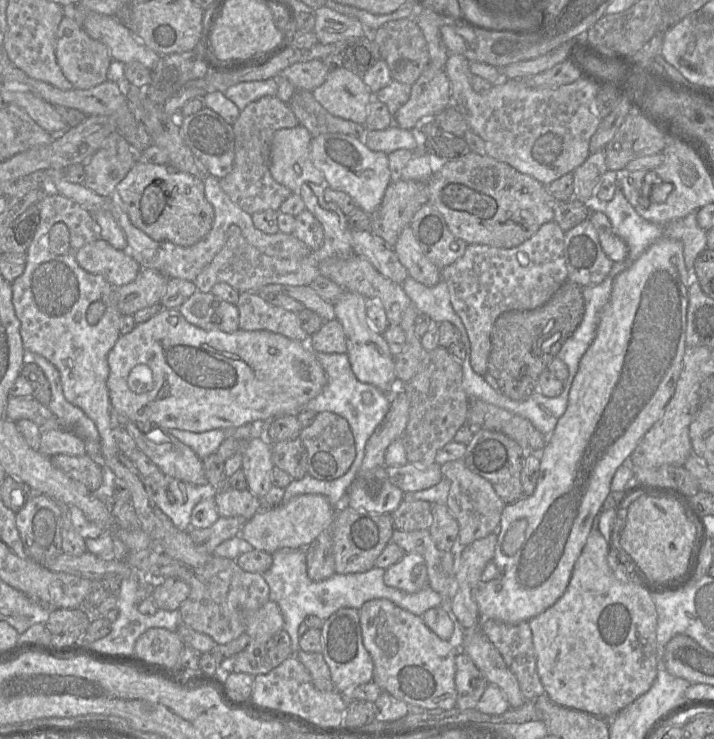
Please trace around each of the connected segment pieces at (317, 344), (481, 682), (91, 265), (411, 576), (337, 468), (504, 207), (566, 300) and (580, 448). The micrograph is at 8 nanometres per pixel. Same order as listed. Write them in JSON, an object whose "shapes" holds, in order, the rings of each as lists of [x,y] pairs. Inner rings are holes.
{"shapes":[[[[337,319],[324,321],[320,329],[309,336],[307,345],[315,353],[347,353],[342,324]]],[[[458,651],[455,666],[456,708],[476,709],[488,682],[472,659],[463,651]]],[[[98,237],[75,252],[79,266],[103,276],[114,288],[133,281],[141,266],[126,250],[118,250]]],[[[406,553],[397,563],[385,569],[387,586],[406,593],[415,593],[428,585],[425,559],[418,553]]],[[[333,412],[317,413],[312,423],[300,431],[299,439],[307,453],[307,473],[316,479],[328,481],[339,478],[348,471],[355,458],[355,441],[349,423]]],[[[469,152],[462,157],[437,163],[438,164],[433,167],[433,173],[427,181],[427,186],[429,189],[428,203],[435,206],[436,209],[442,214],[451,233],[455,237],[466,242],[468,245],[482,244],[495,248],[514,248],[531,238],[542,225],[551,222],[554,219],[554,209],[557,205],[557,201],[549,194],[547,187],[533,177],[517,171],[504,162],[500,162],[488,155],[479,155],[474,152]]],[[[567,280],[543,306],[534,310],[509,311],[498,316],[491,331],[487,373],[497,381],[499,392],[521,401],[538,390],[541,372],[547,369],[583,319],[585,303],[582,288]]],[[[662,237],[655,241],[628,269],[624,270],[614,278],[610,299],[600,314],[595,338],[580,359],[578,371],[569,391],[567,408],[558,420],[552,434],[547,437],[546,445],[539,455],[539,477],[535,490],[529,496],[523,496],[514,503],[506,504],[502,510],[497,544],[492,559],[497,568],[497,574],[489,581],[480,582],[476,595],[476,602],[482,619],[493,619],[508,624],[529,621],[552,606],[565,592],[571,578],[575,562],[585,545],[589,532],[591,531],[593,519],[602,510],[604,500],[612,491],[610,489],[610,485],[616,470],[623,464],[626,458],[632,455],[644,435],[662,417],[666,406],[670,402],[676,390],[677,382],[683,368],[684,354],[687,348],[686,325],[690,282],[691,277],[684,263],[683,244],[678,240],[670,239],[668,237]],[[521,518],[525,518],[527,520],[524,541],[515,554],[507,556],[502,550],[503,538],[510,524]]]]}

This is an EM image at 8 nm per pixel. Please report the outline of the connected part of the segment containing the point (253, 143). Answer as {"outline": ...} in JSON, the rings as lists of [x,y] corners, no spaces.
{"outline":[[[264,96],[249,103],[240,111],[235,123],[234,162],[232,170],[219,180],[222,190],[243,211],[252,215],[265,210],[279,211],[281,204],[292,194],[276,182],[270,173],[270,148],[274,133],[299,124],[296,116],[277,96]]]}

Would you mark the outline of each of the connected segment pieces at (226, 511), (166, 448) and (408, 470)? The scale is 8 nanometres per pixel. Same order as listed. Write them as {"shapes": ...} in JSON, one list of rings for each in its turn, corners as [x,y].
{"shapes":[[[[231,487],[214,495],[216,510],[220,517],[242,516],[250,519],[260,509],[260,499],[249,489],[237,490]]],[[[124,421],[124,427],[128,431],[128,433],[132,436],[133,440],[137,445],[137,448],[140,449],[146,456],[148,456],[149,459],[160,469],[160,471],[167,478],[179,479],[191,483],[195,486],[199,486],[207,483],[203,460],[201,460],[190,447],[183,444],[177,438],[172,436],[168,431],[169,429],[156,428],[144,434],[143,432],[140,431],[140,429],[138,429],[136,425],[137,423],[140,422]]],[[[408,462],[403,466],[385,466],[385,470],[390,482],[407,493],[438,484],[443,478],[440,466],[434,463],[428,467],[421,467]]]]}

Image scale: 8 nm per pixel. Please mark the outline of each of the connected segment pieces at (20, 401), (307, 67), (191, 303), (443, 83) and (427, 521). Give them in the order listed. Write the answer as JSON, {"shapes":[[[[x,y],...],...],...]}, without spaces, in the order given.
{"shapes":[[[[9,396],[5,409],[5,418],[14,422],[21,419],[31,420],[40,427],[40,432],[45,429],[62,428],[49,408],[38,402],[33,396]]],[[[319,59],[308,62],[298,62],[284,69],[280,77],[289,81],[296,89],[312,92],[322,85],[329,69]]],[[[196,291],[178,310],[189,323],[204,330],[230,333],[239,329],[239,312],[236,305],[211,292]]],[[[428,64],[411,85],[408,101],[393,116],[393,123],[405,130],[415,128],[422,117],[432,117],[451,105],[451,85],[444,69]]],[[[403,499],[391,513],[394,528],[406,532],[429,529],[432,522],[431,506],[424,500]]]]}

